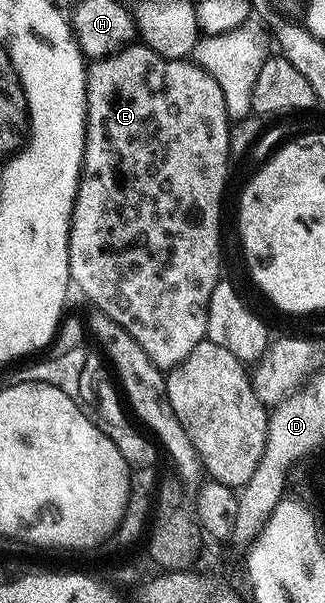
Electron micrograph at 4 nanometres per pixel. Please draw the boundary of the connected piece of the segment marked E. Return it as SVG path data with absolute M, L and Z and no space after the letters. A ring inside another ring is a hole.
M132 43L111 57L91 61L87 70L87 142L83 148L83 172L79 174L79 190L71 212L69 235L69 267L74 288L79 288L95 304L98 312L109 315L125 329L149 355L158 369L164 371L179 365L197 343L207 335L207 308L213 287L221 279L219 273L219 208L223 205L223 188L227 185L229 118L221 87L194 60L169 59L153 52L142 43Z

